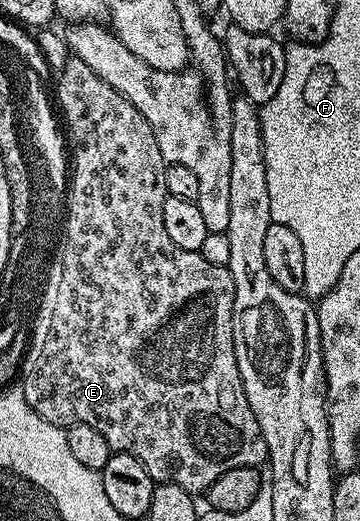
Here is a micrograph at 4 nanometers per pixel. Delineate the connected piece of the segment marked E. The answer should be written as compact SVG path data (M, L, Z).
M76 56L70 57L68 66L60 71L57 82L57 102L55 98L55 106L65 117L63 126L69 129L69 146L73 149L73 166L71 162L71 174L73 170L73 179L69 178L67 189L73 193L73 215L69 218L69 246L65 246L65 262L61 262L61 266L57 266L57 274L53 274L53 286L49 286L49 295L45 298L45 314L41 314L41 324L36 327L35 336L28 339L27 349L25 352L25 361L21 364L21 372L19 375L19 389L23 392L23 396L27 400L27 404L39 416L43 416L43 420L47 420L51 424L68 428L77 422L79 424L87 424L90 428L96 428L99 433L107 439L107 444L115 452L130 454L135 456L135 460L139 460L139 464L143 464L143 468L147 468L147 472L153 477L154 483L170 482L179 488L188 490L190 494L197 496L199 492L208 491L211 484L215 484L215 480L219 480L219 476L223 476L223 472L231 472L231 468L239 468L240 466L260 467L268 459L269 449L263 440L263 432L259 428L259 420L255 420L255 412L251 412L251 404L247 404L247 396L243 388L243 380L239 376L239 364L235 356L235 348L233 347L233 297L235 296L235 284L228 266L216 266L215 264L207 264L207 260L203 260L200 252L195 250L184 250L183 248L175 248L175 244L171 244L171 236L167 236L167 228L163 228L163 204L167 197L167 184L165 183L165 168L167 165L167 154L159 148L159 144L153 135L151 124L147 124L147 120L139 113L136 108L127 101L119 92L115 92L115 88L111 84L104 82L99 76L95 76L95 72L91 72L91 68L87 68L87 64L83 64L83 60Z

